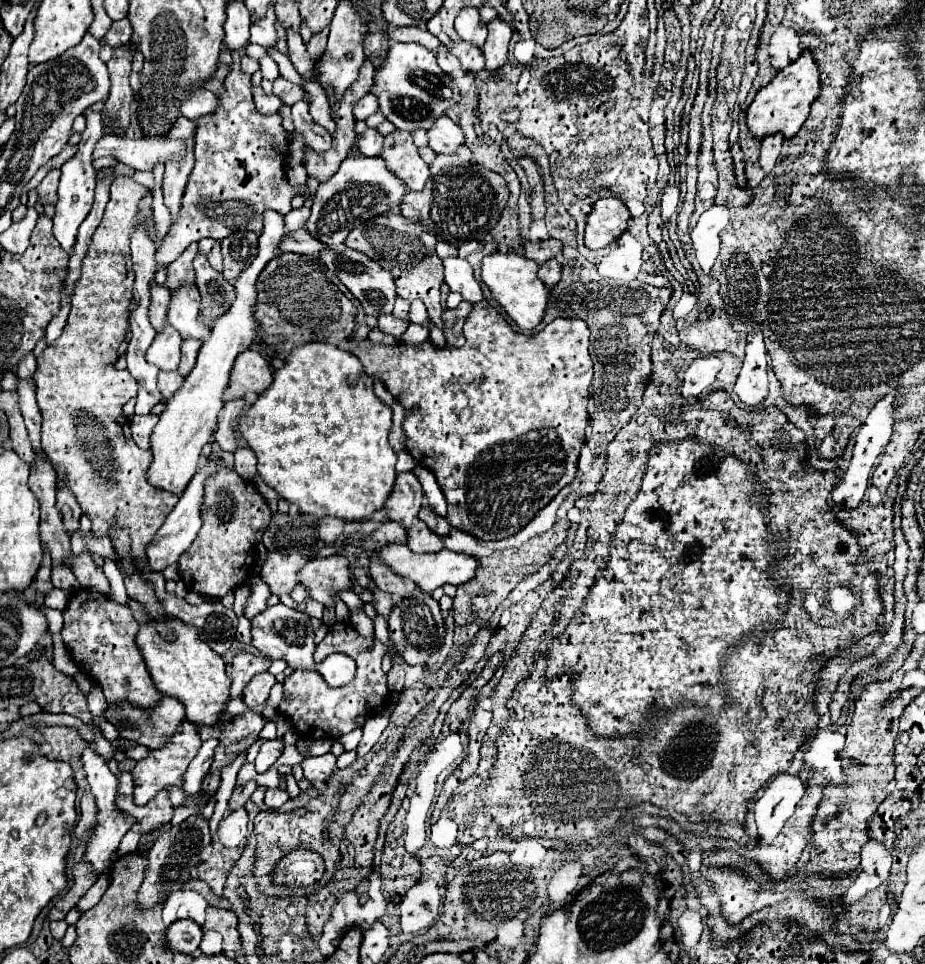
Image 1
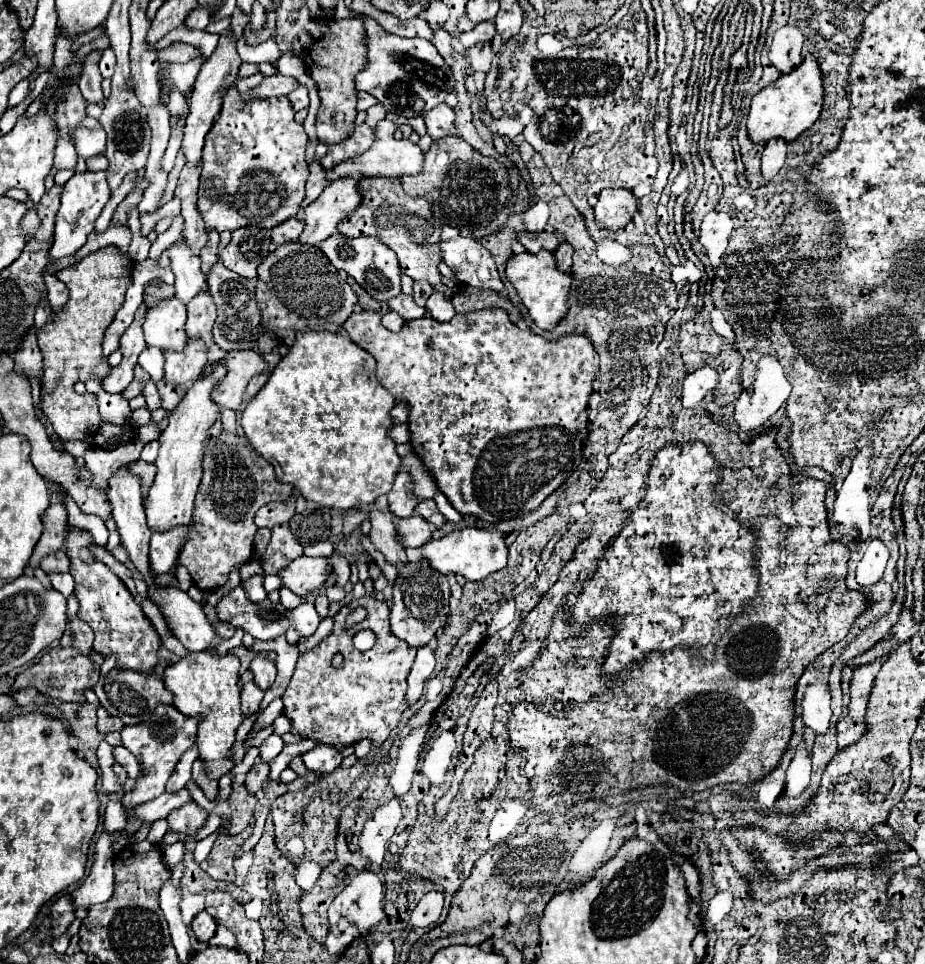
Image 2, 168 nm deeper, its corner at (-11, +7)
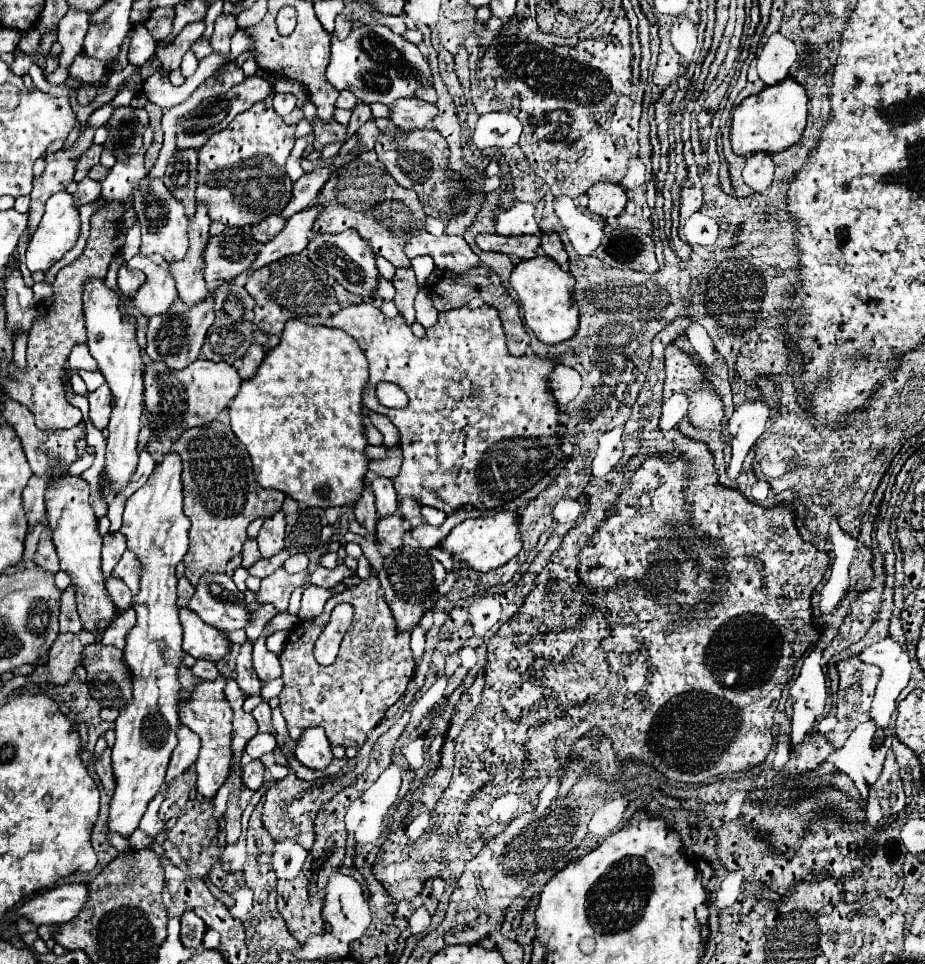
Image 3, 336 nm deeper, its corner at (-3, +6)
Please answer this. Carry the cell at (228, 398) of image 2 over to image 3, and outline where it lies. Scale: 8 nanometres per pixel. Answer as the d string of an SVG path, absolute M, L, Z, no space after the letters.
M196 360L184 370L168 370L168 366L150 362L144 370L144 394L146 408L156 414L156 434L160 440L176 440L182 430L202 426L212 422L220 412L224 412L236 392L240 390L242 378L238 370L228 362Z

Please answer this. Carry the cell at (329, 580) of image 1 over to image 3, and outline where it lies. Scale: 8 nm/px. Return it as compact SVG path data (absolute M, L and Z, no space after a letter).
M280 566L270 576L262 578L262 586L258 590L258 602L262 602L262 604L272 602L282 612L288 608L290 594L296 588L304 588L306 582L308 582L308 572L290 574L290 572L286 572L284 566Z

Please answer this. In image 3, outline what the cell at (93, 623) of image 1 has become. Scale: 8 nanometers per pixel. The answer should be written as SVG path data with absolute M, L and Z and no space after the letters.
M64 474L56 482L52 482L52 490L48 492L48 526L52 530L52 542L56 546L56 554L60 558L60 570L68 572L72 578L72 584L76 586L76 604L78 614L82 620L84 630L92 632L94 636L100 636L100 630L96 628L102 618L108 618L112 624L118 616L118 608L114 606L114 600L110 598L104 576L102 576L102 560L100 560L100 548L102 548L102 536L98 532L98 518L94 516L94 510L90 506L90 490L88 484L80 476Z

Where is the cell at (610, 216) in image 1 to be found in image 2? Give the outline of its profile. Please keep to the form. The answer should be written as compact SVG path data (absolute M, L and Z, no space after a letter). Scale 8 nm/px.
M604 189L594 207L596 223L608 231L624 229L636 213L636 197L628 189Z

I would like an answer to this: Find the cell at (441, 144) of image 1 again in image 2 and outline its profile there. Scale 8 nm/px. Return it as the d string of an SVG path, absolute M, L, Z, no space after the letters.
M446 103L436 105L436 109L430 109L428 113L424 113L422 119L424 119L426 131L432 139L442 139L446 135L454 135L454 131L456 131L454 111Z

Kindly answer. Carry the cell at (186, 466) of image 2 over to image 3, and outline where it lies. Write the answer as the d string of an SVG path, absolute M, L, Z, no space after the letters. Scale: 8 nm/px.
M166 452L162 456L162 462L156 464L148 482L128 498L126 510L124 510L124 522L120 528L120 532L128 540L128 548L144 562L140 592L132 600L138 620L136 620L136 626L128 632L126 648L124 648L126 664L132 670L132 678L134 678L134 696L132 696L132 702L124 706L124 710L114 722L116 744L112 748L116 792L110 802L108 828L124 836L130 836L136 830L142 814L146 812L148 802L160 792L164 784L166 766L170 762L170 754L178 744L180 720L176 718L176 702L178 702L180 684L178 684L176 670L182 658L182 626L178 620L178 604L176 604L176 582L178 582L176 564L182 560L182 556L188 550L188 528L190 528L190 520L182 510L182 458L176 452Z

